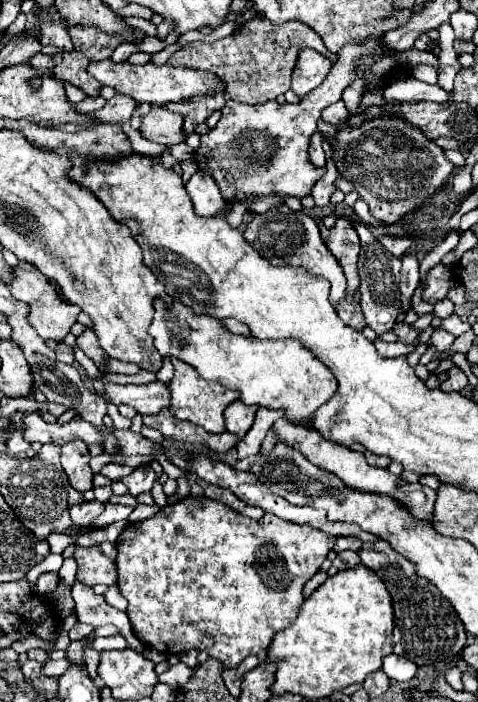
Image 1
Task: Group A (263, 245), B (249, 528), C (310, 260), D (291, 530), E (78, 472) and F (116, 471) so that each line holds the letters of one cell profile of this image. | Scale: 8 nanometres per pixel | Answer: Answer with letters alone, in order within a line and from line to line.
A C
B D
E
F

